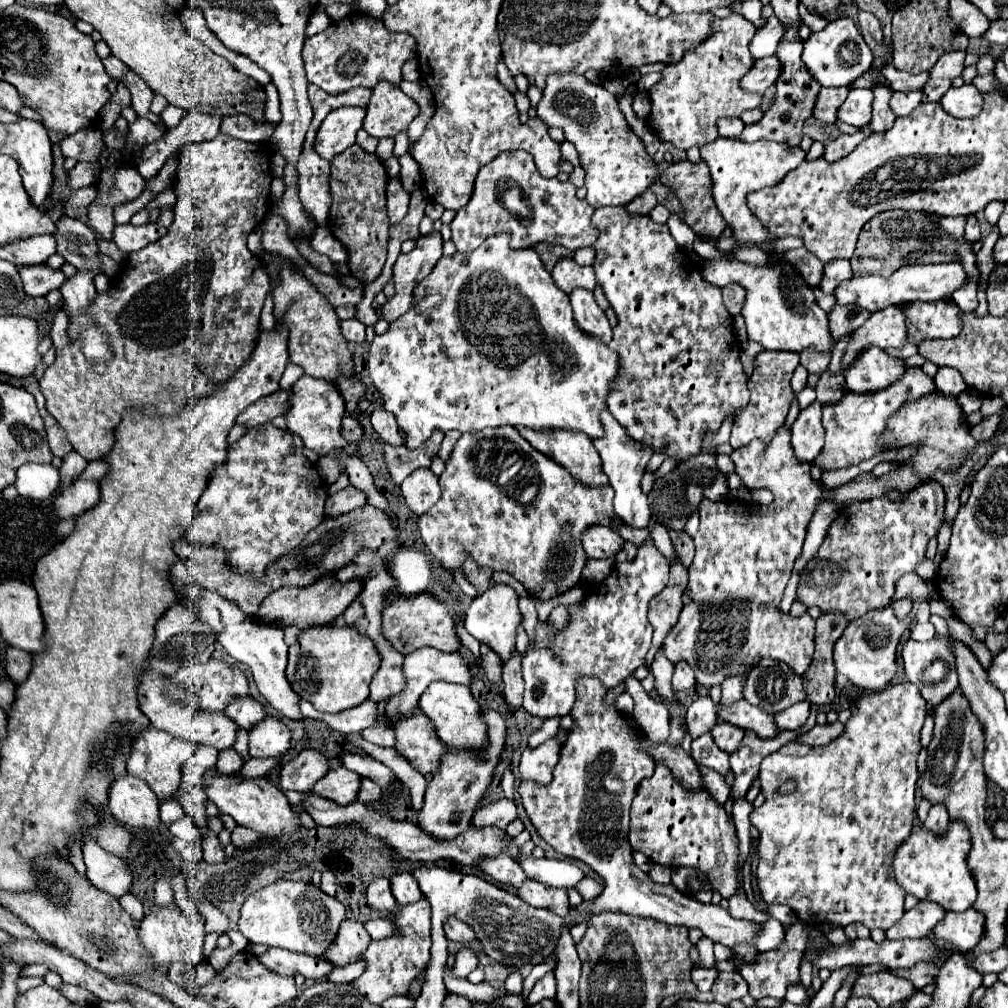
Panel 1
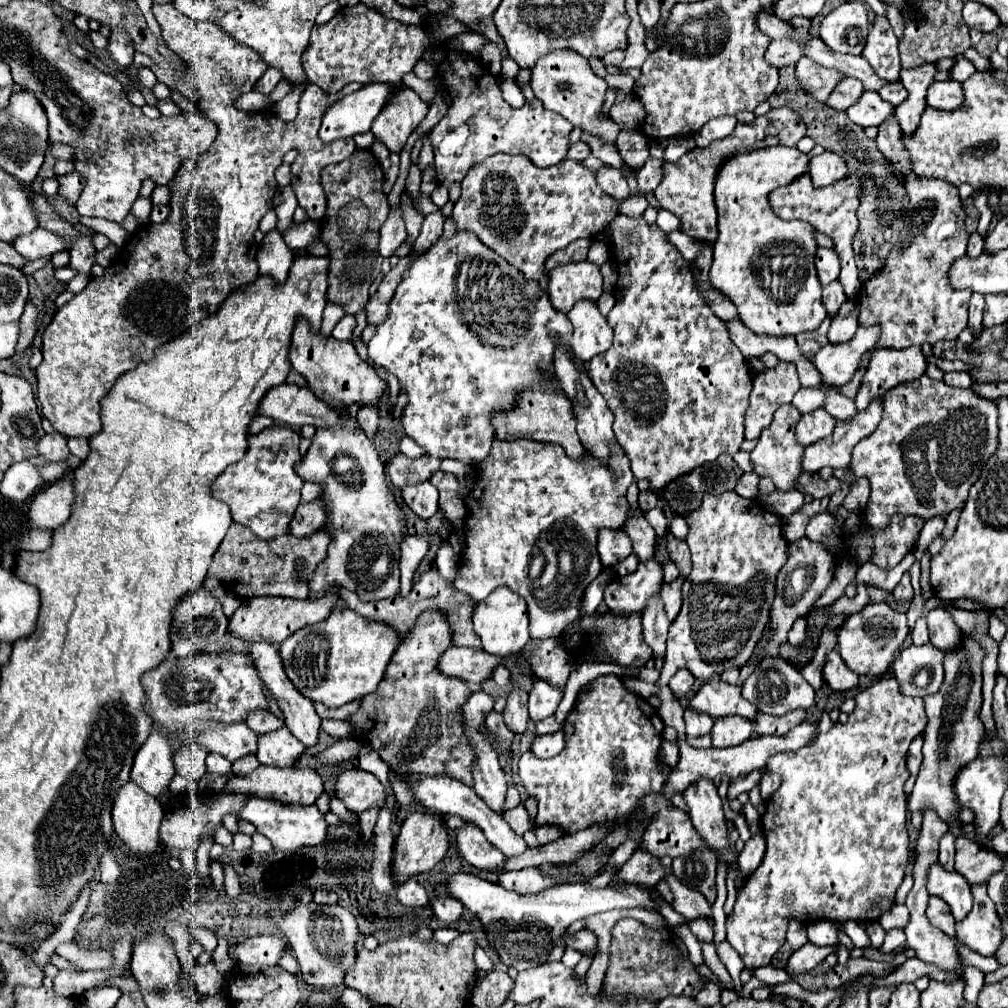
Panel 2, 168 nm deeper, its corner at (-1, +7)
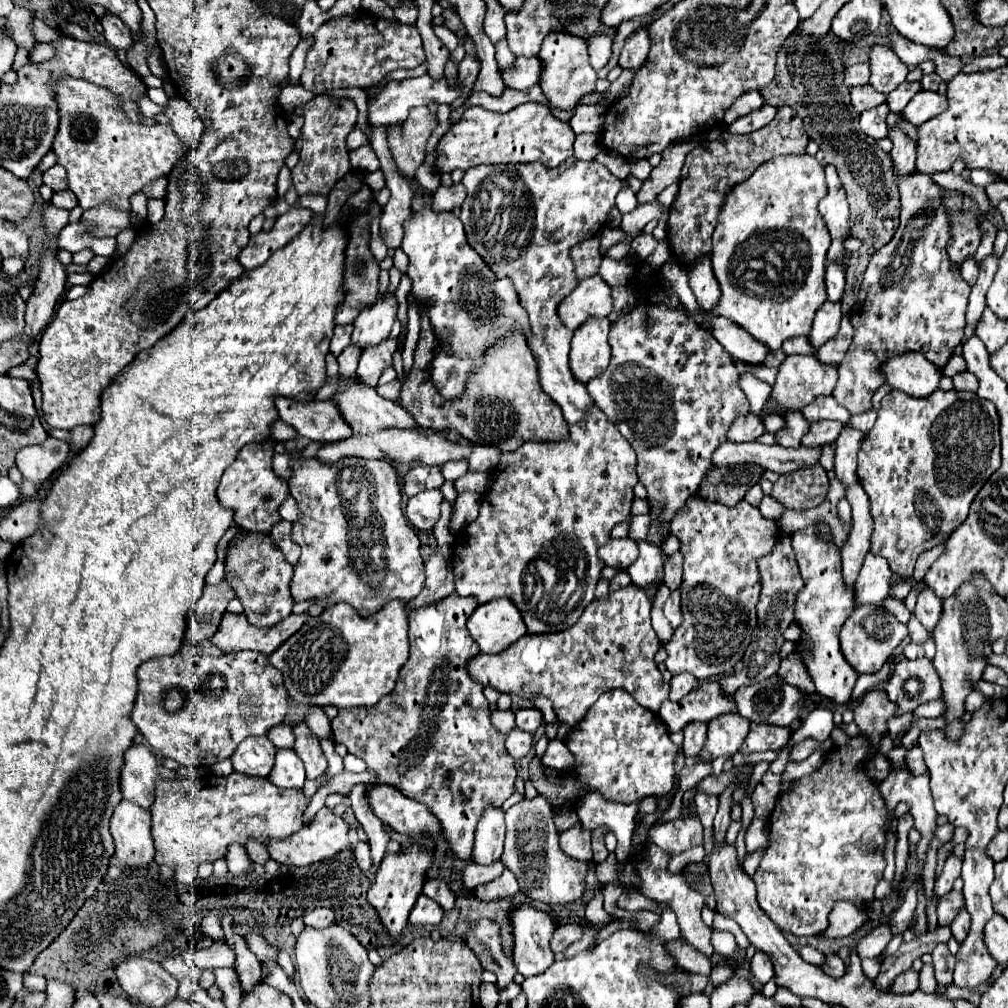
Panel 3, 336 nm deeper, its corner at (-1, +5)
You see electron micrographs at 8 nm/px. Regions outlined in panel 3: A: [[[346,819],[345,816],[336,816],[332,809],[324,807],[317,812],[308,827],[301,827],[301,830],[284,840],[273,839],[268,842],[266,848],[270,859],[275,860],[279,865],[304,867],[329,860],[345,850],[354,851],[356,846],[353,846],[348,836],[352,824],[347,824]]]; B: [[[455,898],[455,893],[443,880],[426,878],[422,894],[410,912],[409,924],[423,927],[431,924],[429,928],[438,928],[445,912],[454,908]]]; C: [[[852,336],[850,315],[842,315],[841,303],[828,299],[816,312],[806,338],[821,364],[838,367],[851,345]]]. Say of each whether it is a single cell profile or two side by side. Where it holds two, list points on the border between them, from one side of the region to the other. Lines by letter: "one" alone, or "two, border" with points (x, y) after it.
A: one
B: two, border (422, 893), (430, 897), (444, 912)
C: two, border (842, 315), (834, 336), (816, 353)

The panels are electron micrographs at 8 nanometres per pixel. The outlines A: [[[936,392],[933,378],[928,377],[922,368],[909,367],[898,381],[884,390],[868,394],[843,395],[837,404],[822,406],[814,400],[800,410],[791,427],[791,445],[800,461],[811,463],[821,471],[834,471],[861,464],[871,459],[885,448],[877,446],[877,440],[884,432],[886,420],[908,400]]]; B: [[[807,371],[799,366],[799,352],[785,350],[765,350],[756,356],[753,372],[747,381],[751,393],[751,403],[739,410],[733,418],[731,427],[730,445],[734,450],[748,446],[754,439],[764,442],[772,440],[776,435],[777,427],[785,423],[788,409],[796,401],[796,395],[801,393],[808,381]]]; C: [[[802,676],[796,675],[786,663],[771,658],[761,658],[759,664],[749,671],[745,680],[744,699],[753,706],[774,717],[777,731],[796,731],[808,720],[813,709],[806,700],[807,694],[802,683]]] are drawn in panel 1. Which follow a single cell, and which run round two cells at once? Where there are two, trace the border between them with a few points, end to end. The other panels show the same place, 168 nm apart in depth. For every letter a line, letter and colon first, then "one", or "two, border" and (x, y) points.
A: two, border (823, 406), (821, 424), (824, 429), (824, 444), (811, 462)
B: two, border (799, 366), (793, 372), (790, 379), (791, 389), (796, 394)
C: two, border (805, 700), (791, 704), (773, 716)

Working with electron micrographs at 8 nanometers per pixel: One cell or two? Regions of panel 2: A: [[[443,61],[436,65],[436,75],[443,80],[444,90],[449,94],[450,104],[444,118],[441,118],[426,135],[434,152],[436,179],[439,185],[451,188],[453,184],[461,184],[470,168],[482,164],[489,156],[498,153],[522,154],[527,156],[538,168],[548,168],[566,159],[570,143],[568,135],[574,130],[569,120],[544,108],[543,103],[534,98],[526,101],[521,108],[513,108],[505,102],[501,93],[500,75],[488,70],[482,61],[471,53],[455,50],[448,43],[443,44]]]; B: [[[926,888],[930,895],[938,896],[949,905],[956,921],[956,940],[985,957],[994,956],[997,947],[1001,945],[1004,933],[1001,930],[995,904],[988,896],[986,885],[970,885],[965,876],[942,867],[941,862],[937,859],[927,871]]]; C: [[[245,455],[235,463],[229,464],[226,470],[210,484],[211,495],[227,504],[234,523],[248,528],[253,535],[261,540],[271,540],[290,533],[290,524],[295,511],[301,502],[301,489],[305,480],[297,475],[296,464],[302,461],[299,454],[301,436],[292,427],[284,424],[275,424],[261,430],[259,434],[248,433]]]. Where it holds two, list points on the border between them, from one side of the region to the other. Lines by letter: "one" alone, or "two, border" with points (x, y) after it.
A: one
B: two, border (972, 885), (973, 903), (968, 914), (956, 923)
C: one

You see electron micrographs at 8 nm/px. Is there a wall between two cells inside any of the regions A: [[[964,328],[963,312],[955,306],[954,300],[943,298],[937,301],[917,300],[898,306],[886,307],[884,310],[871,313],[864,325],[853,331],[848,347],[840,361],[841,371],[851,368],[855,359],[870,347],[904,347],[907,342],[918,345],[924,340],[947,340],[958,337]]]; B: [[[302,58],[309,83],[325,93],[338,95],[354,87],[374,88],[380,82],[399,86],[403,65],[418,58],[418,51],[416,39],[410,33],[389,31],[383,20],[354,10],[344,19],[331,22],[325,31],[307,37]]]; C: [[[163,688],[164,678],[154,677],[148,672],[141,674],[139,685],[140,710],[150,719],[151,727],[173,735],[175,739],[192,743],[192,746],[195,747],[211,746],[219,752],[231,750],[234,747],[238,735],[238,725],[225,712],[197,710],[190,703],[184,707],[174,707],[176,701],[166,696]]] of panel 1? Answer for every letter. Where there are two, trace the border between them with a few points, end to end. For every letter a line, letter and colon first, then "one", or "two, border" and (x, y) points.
A: two, border (898, 306), (899, 311), (904, 317), (904, 330), (907, 341)
B: one
C: one

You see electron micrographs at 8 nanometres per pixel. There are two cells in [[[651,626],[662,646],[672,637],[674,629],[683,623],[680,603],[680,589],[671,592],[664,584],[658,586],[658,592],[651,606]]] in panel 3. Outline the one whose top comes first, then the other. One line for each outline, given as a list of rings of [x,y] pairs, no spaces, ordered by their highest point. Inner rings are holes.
[[[664,584],[658,586],[658,592],[655,594],[655,598],[653,598],[652,606],[651,606],[651,626],[653,631],[655,631],[655,635],[657,635],[657,639],[662,646],[666,646],[667,641],[672,637],[674,628],[669,625],[667,619],[664,618],[663,607],[665,605],[665,601],[671,595],[671,591]]]
[[[680,589],[671,592],[671,595],[665,601],[663,612],[664,618],[667,619],[672,628],[676,629],[681,626],[683,615],[680,603]]]

